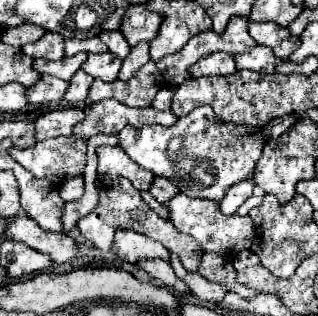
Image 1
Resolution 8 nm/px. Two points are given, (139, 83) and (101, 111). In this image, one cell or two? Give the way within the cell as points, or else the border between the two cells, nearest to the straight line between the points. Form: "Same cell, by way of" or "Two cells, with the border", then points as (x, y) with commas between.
Two cells, with the border (93, 103), (113, 98), (114, 100), (118, 100), (118, 102), (122, 102), (122, 104), (127, 104), (131, 107), (146, 107), (152, 105)

